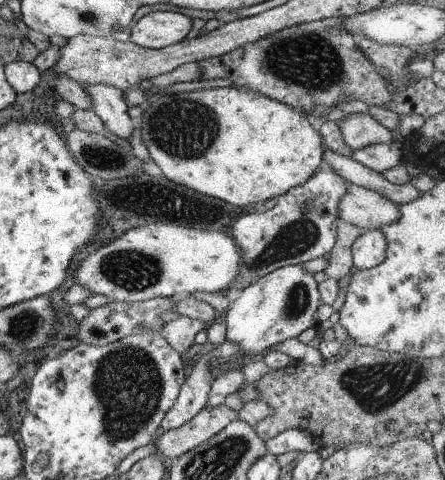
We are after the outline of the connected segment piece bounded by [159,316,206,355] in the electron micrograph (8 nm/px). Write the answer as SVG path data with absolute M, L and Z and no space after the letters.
M181 316L163 324L159 334L173 350L183 355L191 352L195 335L205 328L203 321Z

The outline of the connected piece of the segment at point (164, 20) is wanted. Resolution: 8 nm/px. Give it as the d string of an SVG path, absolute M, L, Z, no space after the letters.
M151 12L130 29L129 40L143 49L161 49L186 38L192 20L181 12Z

